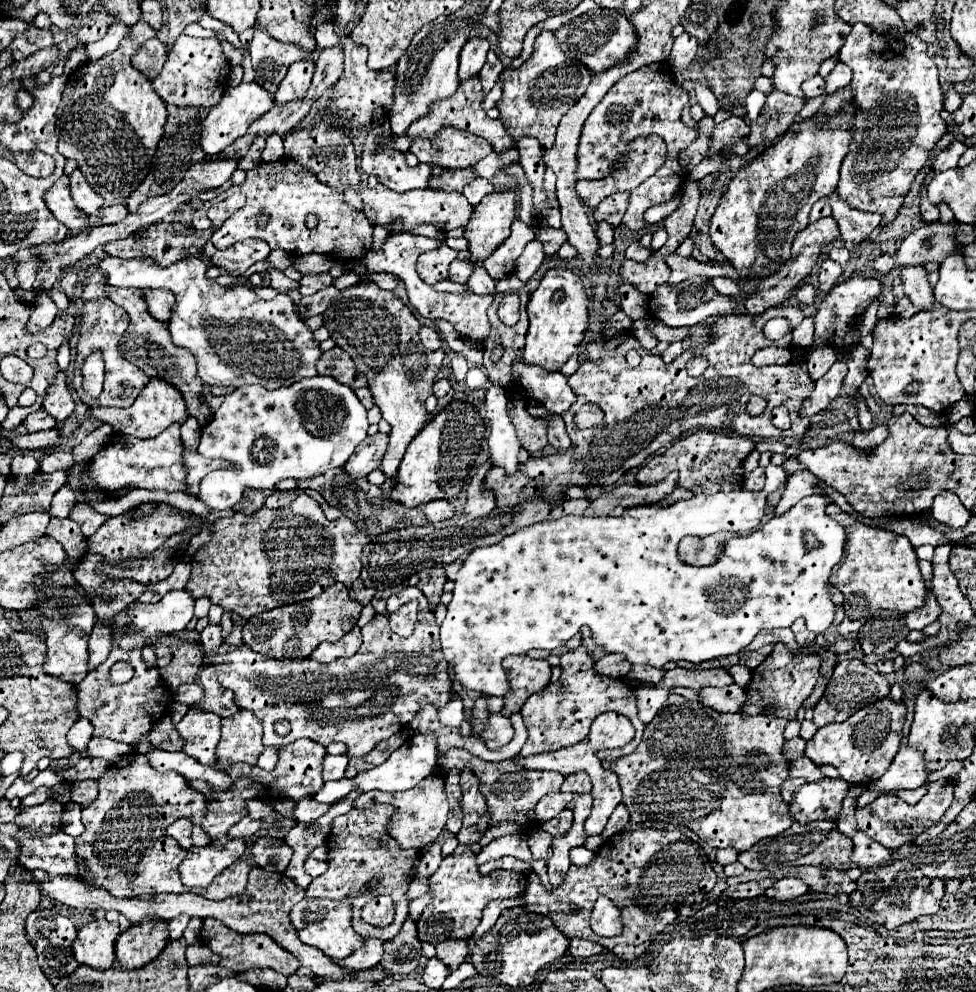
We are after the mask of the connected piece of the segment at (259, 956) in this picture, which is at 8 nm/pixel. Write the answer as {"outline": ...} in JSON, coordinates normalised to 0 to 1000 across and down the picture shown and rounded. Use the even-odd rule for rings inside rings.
{"outline":[[[211,925],[209,927],[209,933],[207,933],[207,940],[205,940],[205,948],[215,954],[221,962],[225,962],[225,972],[227,976],[236,976],[238,980],[250,980],[254,976],[279,976],[291,984],[299,984],[307,970],[297,962],[293,960],[291,956],[287,956],[281,948],[277,948],[277,944],[268,944],[268,942],[244,942],[232,933],[227,933],[223,927],[219,925]]]}

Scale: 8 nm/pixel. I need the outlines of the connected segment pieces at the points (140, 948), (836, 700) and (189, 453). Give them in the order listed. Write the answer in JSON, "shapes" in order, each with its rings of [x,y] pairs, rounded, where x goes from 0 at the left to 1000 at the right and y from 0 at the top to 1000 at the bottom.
{"shapes":[[[[148,927],[119,948],[119,968],[129,978],[139,978],[164,964],[172,952],[172,931],[168,927]]],[[[871,663],[871,665],[861,665],[855,671],[855,679],[844,696],[844,702],[840,704],[840,708],[834,712],[834,730],[836,734],[842,734],[850,728],[857,728],[859,718],[863,716],[863,726],[867,726],[869,722],[873,722],[879,714],[893,710],[902,704],[908,704],[912,700],[912,690],[906,685],[904,679],[898,679],[895,675],[891,675],[883,665],[879,663]]],[[[189,452],[189,464],[191,464],[191,486],[193,486],[193,498],[203,498],[203,486],[217,474],[223,474],[227,470],[232,470],[232,466],[227,464],[215,464],[215,462],[209,462],[205,460],[201,454],[195,454],[195,452]]]]}

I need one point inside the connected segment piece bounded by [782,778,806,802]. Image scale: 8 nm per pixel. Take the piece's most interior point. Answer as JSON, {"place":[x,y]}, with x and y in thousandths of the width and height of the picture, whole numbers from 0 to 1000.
{"place":[808,793]}

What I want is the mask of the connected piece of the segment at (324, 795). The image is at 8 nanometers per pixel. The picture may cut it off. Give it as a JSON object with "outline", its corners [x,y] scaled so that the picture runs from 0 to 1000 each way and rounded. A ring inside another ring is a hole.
{"outline":[[[432,738],[432,740],[422,742],[420,746],[416,746],[416,750],[412,750],[408,756],[404,756],[393,770],[383,772],[379,776],[371,776],[363,784],[355,784],[352,782],[346,788],[334,788],[330,792],[330,796],[326,800],[322,800],[322,806],[324,808],[340,810],[340,808],[344,808],[346,804],[352,804],[357,798],[361,798],[365,794],[369,794],[371,798],[377,798],[377,796],[389,796],[389,798],[420,796],[428,788],[432,788],[436,782],[441,782],[441,778],[447,776],[447,770],[449,770],[449,748],[445,746],[445,740],[443,738]]]}

